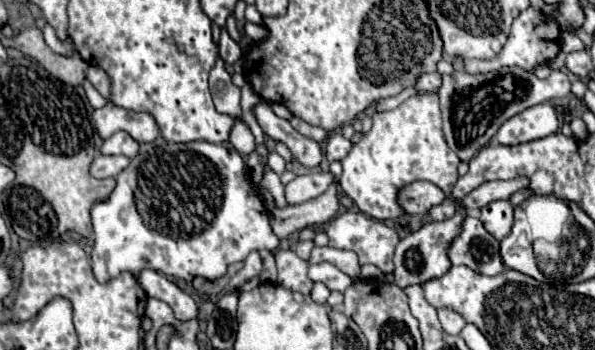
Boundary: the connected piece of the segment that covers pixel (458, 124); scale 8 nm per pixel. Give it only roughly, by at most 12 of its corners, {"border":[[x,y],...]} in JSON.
{"border":[[567,73],[441,75],[443,133],[461,161],[513,115],[571,93]]}

